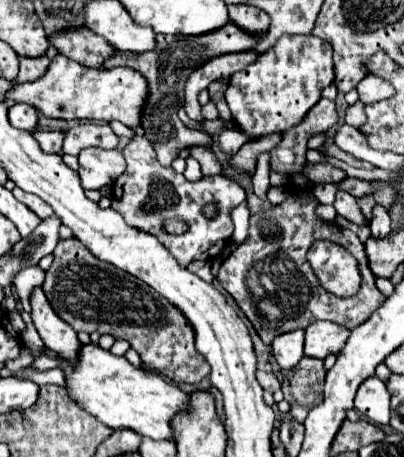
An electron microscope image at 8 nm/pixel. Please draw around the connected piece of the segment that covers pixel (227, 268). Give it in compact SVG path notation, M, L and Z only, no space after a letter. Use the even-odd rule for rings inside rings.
M306 192L300 196L290 196L286 202L278 206L258 212L254 216L252 240L248 244L240 244L220 266L218 272L220 284L238 302L238 306L252 322L252 326L256 328L258 336L266 346L272 344L274 336L280 336L282 332L306 328L314 320L328 320L352 330L364 320L368 320L372 312L380 308L382 300L386 300L374 284L374 276L368 268L368 260L364 254L364 244L358 240L354 232L322 220L316 214L316 206L318 200L312 196L312 192ZM318 240L336 242L344 246L358 260L358 268L362 276L362 286L358 294L338 298L326 292L322 284L318 284L318 276L314 274L310 262L306 260L308 248ZM250 270L256 270L254 272L256 276L252 280L234 280L234 278L246 278L240 274L250 274Z

